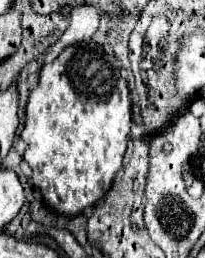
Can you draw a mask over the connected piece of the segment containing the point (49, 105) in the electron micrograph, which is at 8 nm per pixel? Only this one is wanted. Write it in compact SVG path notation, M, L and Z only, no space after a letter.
M90 41L90 43L76 43L76 45L70 45L66 47L54 61L50 63L44 63L42 71L40 71L40 77L38 77L38 85L36 89L30 93L30 99L28 99L28 105L26 105L26 121L24 121L24 129L20 133L22 141L26 143L26 151L24 151L24 161L30 165L32 169L32 185L40 191L44 203L54 209L56 213L60 215L68 215L68 217L74 217L74 215L80 215L84 209L88 207L94 207L104 195L106 191L110 189L116 173L120 171L122 167L122 159L124 159L124 151L128 147L128 137L130 137L130 107L132 107L132 99L130 99L130 91L128 91L128 83L126 79L122 77L120 69L116 67L116 59L112 53L106 53L104 47L100 47L98 43Z

